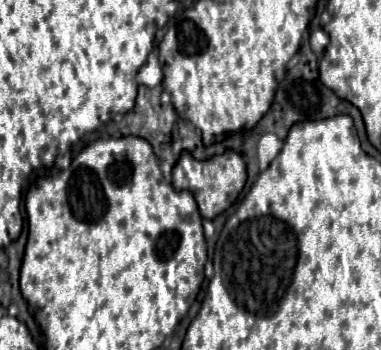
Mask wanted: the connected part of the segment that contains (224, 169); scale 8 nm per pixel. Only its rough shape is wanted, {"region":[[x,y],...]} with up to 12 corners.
{"region":[[236,151],[208,161],[182,153],[176,191],[192,191],[204,219],[230,209],[246,183]]}

